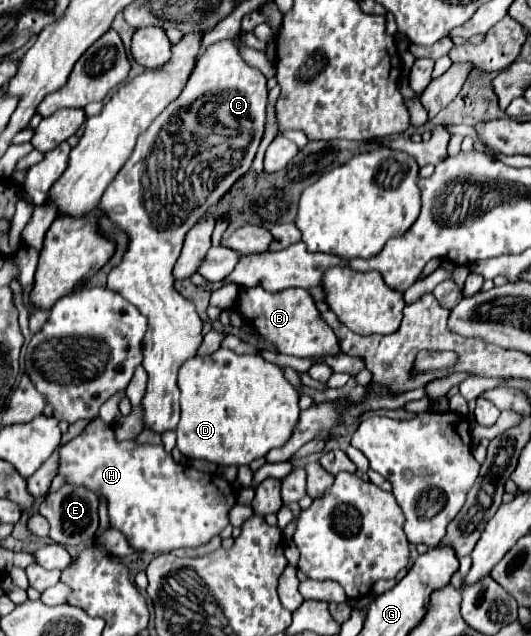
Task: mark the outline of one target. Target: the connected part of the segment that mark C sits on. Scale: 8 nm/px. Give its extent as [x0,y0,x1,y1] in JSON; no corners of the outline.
[100,40,266,434]

